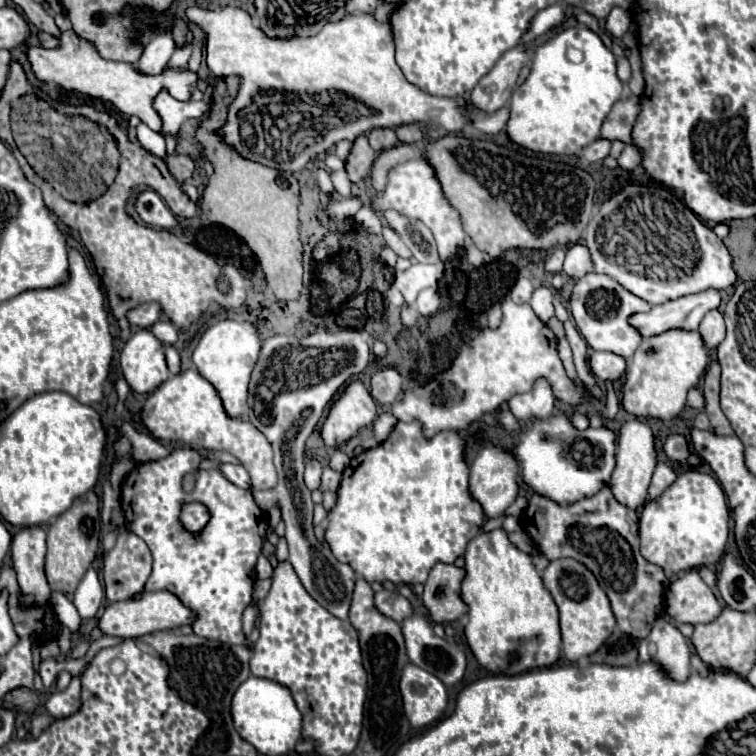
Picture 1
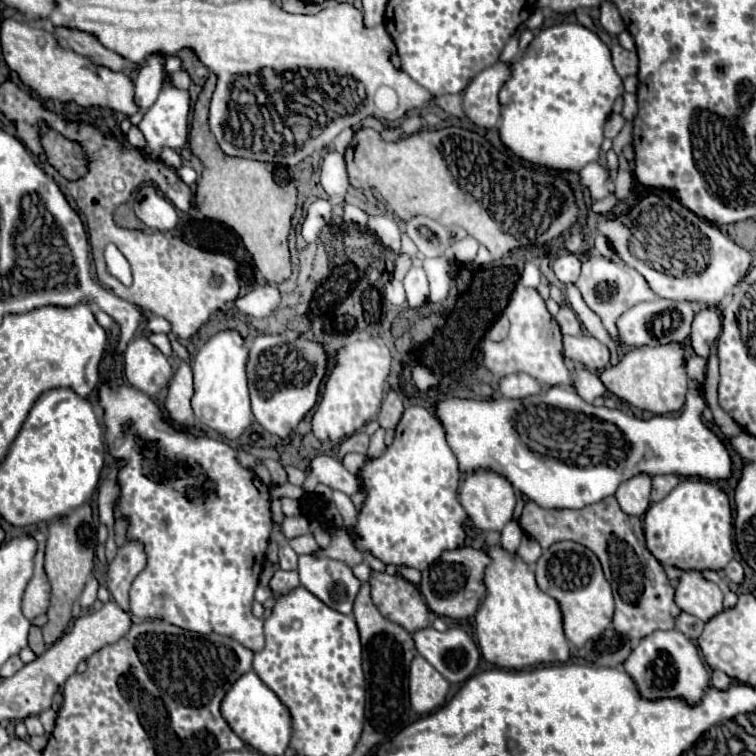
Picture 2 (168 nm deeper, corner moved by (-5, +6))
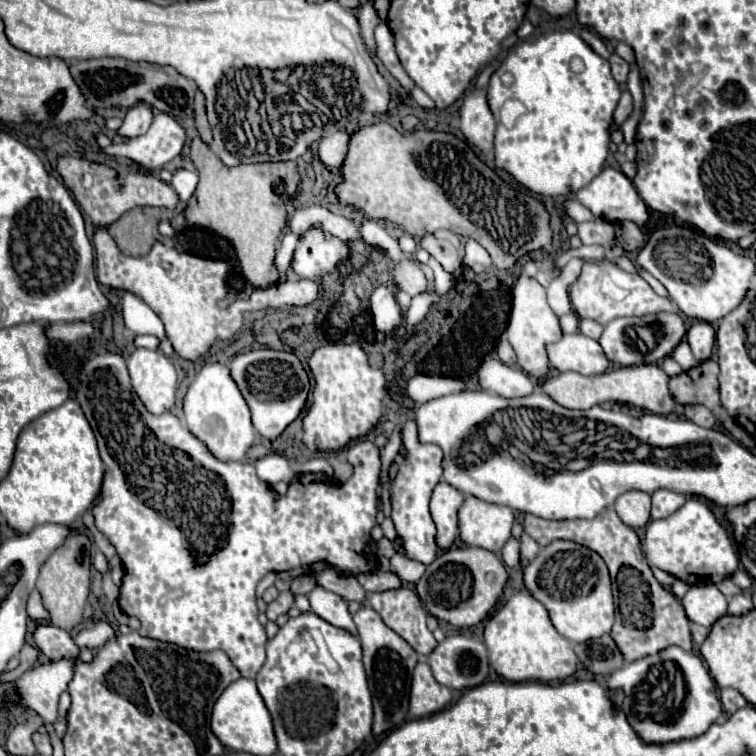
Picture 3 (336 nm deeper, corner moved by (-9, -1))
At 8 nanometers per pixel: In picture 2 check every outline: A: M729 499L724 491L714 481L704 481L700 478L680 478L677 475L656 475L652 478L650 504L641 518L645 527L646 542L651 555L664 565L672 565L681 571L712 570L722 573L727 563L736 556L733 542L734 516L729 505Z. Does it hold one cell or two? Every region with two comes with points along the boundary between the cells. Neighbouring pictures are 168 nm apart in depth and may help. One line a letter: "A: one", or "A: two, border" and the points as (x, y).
A: two, border (681, 479), (661, 500), (650, 502)

